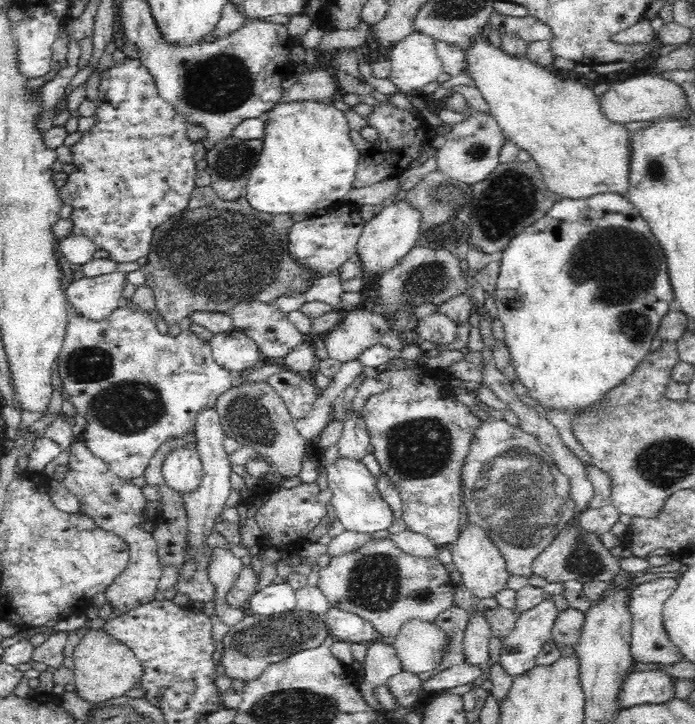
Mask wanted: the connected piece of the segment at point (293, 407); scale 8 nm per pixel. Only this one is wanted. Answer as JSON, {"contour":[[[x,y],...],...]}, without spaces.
{"contour":[[[282,370],[270,375],[267,383],[286,403],[294,421],[304,418],[310,412],[312,404],[317,398],[312,383],[306,377],[302,378],[300,373],[296,374],[296,371]]]}

